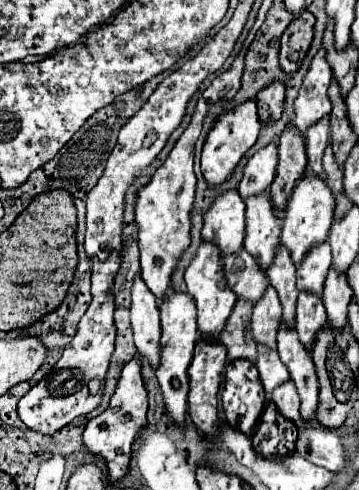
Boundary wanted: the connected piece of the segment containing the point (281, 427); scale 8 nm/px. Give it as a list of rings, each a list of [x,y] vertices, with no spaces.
[[[272,403],[266,405],[264,415],[260,417],[254,435],[252,447],[262,457],[284,457],[296,451],[298,429],[290,419],[284,419]]]

